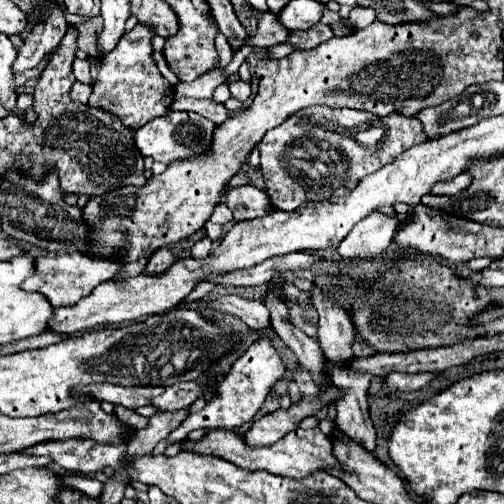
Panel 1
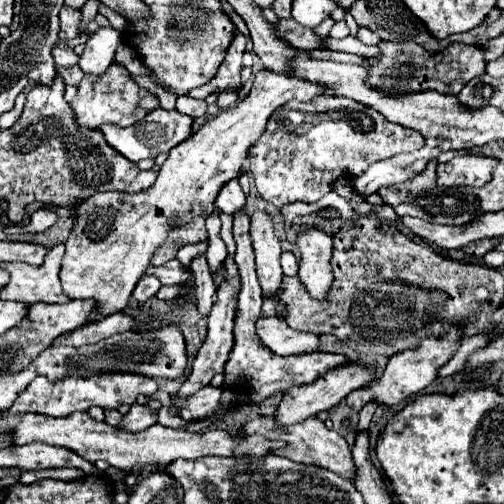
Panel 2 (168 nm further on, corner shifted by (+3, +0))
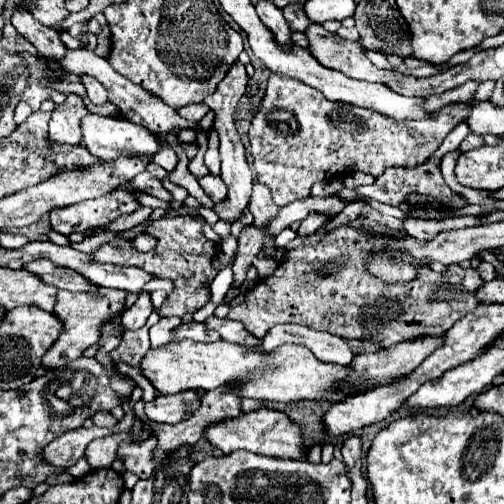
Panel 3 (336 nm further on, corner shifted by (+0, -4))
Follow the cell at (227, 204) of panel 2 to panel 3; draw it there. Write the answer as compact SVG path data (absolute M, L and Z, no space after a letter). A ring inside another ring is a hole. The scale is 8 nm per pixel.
M211 173L205 175L205 177L199 179L199 185L201 185L201 189L211 197L213 203L221 203L221 201L227 197L227 187L225 187L225 183L221 181L219 175L211 175Z

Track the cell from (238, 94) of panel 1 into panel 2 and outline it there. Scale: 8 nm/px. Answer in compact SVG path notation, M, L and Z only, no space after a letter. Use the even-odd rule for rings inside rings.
M240 87L238 89L226 89L226 91L222 91L220 97L218 97L218 101L216 101L216 105L220 109L226 109L226 107L234 105L238 101L238 93L240 93Z

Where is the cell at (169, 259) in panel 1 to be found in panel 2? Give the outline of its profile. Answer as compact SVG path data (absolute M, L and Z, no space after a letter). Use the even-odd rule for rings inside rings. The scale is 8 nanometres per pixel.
M144 275L140 281L138 281L138 285L136 285L136 289L134 289L134 293L132 293L132 297L136 299L136 303L138 303L138 307L142 307L150 297L154 297L156 295L156 291L160 289L160 279L158 277L154 277L154 275Z

